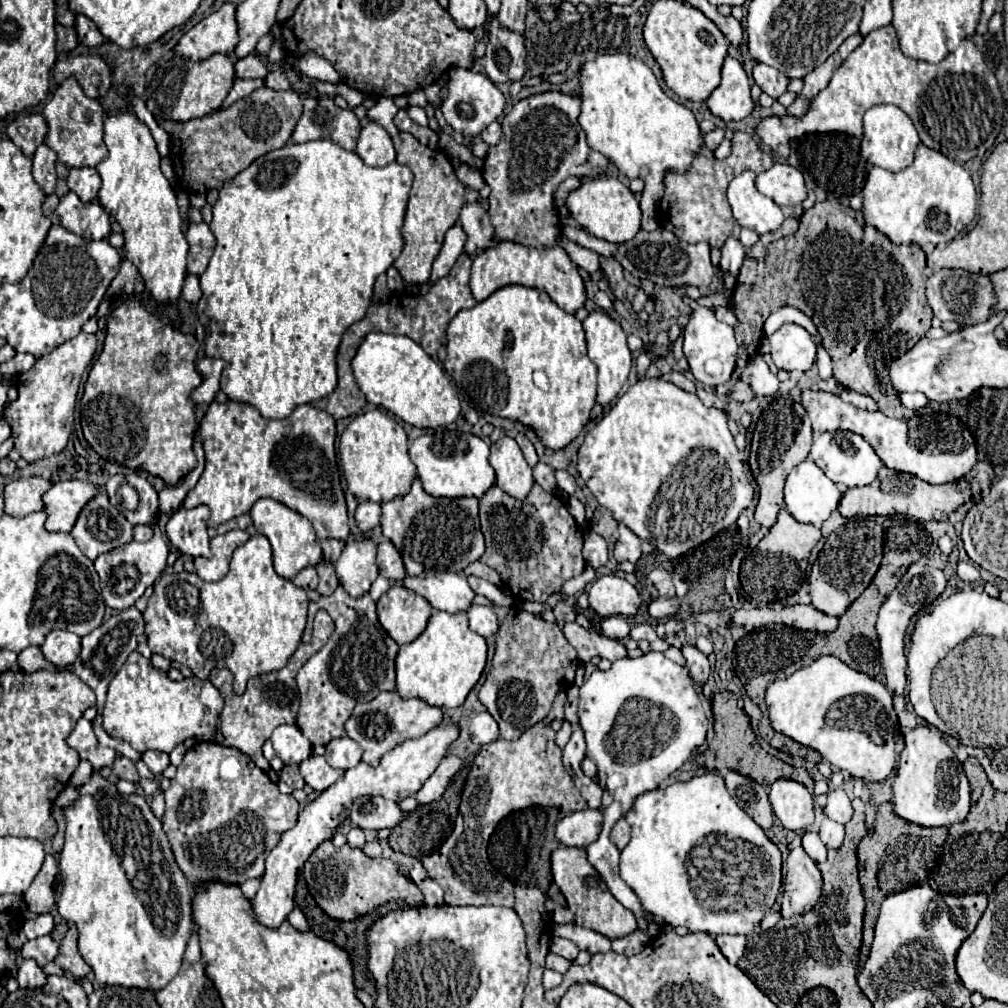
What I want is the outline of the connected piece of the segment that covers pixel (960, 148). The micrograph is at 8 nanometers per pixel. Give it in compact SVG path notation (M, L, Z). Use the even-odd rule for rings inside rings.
M883 26L865 36L861 46L857 46L835 70L829 86L813 98L811 110L803 118L765 118L757 134L781 156L787 156L789 142L803 134L845 132L861 138L861 118L875 104L893 104L901 108L913 120L921 144L957 162L983 156L995 144L1005 112L1003 98L991 92L985 82L983 54L969 38L961 40L939 64L929 64L903 56L895 28Z

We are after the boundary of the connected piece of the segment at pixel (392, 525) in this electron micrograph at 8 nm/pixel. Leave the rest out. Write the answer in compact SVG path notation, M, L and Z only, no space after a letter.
M415 478L411 492L381 504L381 528L399 554L403 556L409 576L419 576L423 570L461 572L485 552L483 534L477 516L477 498L435 498L429 496L421 480Z

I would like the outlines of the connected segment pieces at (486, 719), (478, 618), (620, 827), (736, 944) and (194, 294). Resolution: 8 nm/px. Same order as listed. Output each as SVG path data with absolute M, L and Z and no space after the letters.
M481 712L473 718L471 726L471 740L477 744L477 746L483 746L483 744L489 744L493 740L499 738L499 728L497 728L497 722L493 720L493 716L489 712Z
M471 606L467 616L469 616L469 628L485 638L495 634L499 628L497 614L493 612L493 606Z
M621 818L621 820L613 826L613 830L611 830L611 842L613 842L619 850L623 850L623 848L627 846L629 838L631 838L631 828L629 828L629 824Z
M721 934L715 938L721 954L731 962L737 964L737 960L743 956L745 950L745 936L731 936L731 934Z
M187 276L185 288L183 288L183 292L181 292L181 298L187 300L187 302L191 302L191 304L197 304L201 296L202 292L201 288L199 288L199 278L197 278L197 276Z

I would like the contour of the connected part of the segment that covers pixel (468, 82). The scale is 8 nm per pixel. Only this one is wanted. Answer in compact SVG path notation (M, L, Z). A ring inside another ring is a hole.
M451 68L449 70L449 82L447 82L447 98L441 98L439 94L439 84L431 84L425 88L425 96L427 96L427 102L429 104L435 104L441 108L447 124L463 134L463 136L479 136L479 132L495 122L501 114L503 114L503 108L505 108L505 98L501 94L501 90L485 76L485 74L479 74L479 72L473 72L473 70L465 70L465 68Z

